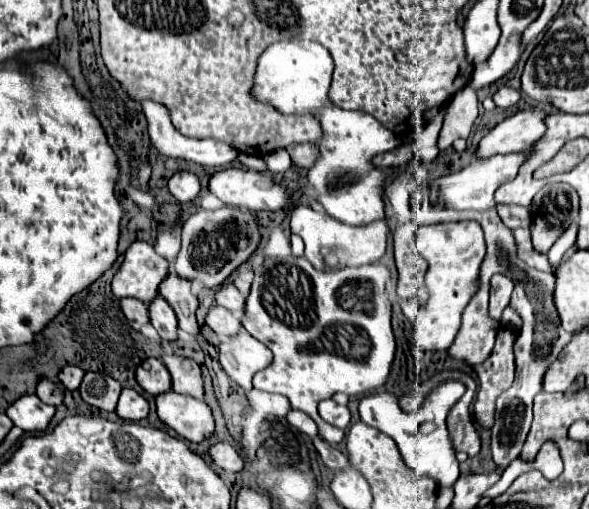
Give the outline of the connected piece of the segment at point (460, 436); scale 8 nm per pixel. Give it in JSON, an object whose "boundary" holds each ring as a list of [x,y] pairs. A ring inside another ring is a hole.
{"boundary":[[[443,371],[443,373],[447,379],[457,379],[467,387],[465,395],[459,399],[459,403],[451,409],[451,413],[447,417],[447,427],[449,427],[449,437],[451,437],[453,449],[465,451],[469,457],[475,457],[481,447],[479,435],[475,431],[475,419],[471,413],[471,403],[473,403],[477,385],[471,379],[471,375],[467,375],[463,371]]]}

